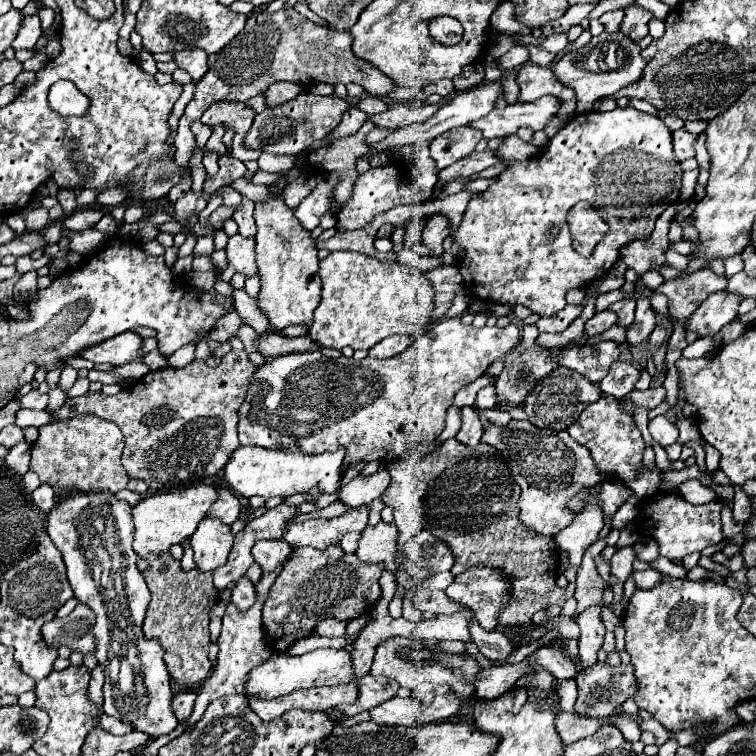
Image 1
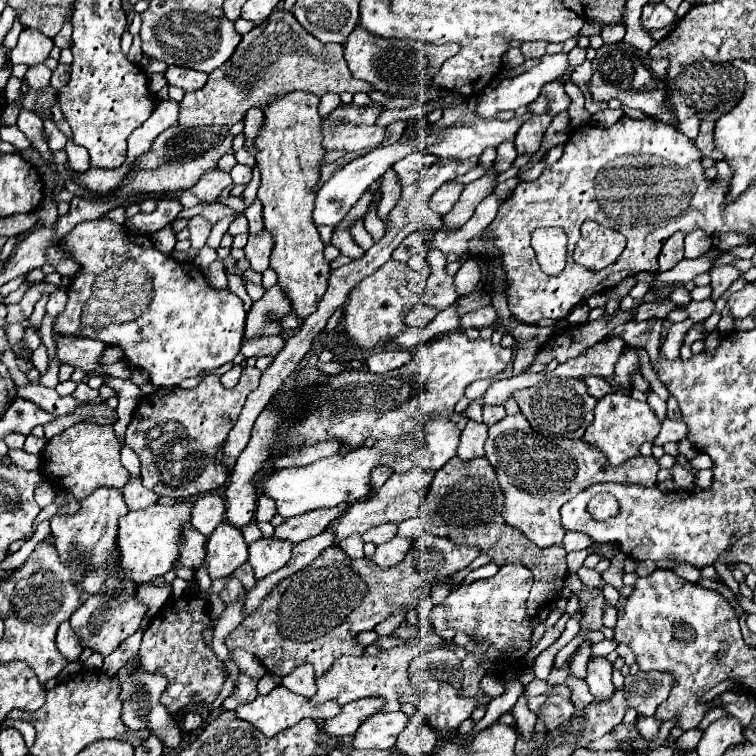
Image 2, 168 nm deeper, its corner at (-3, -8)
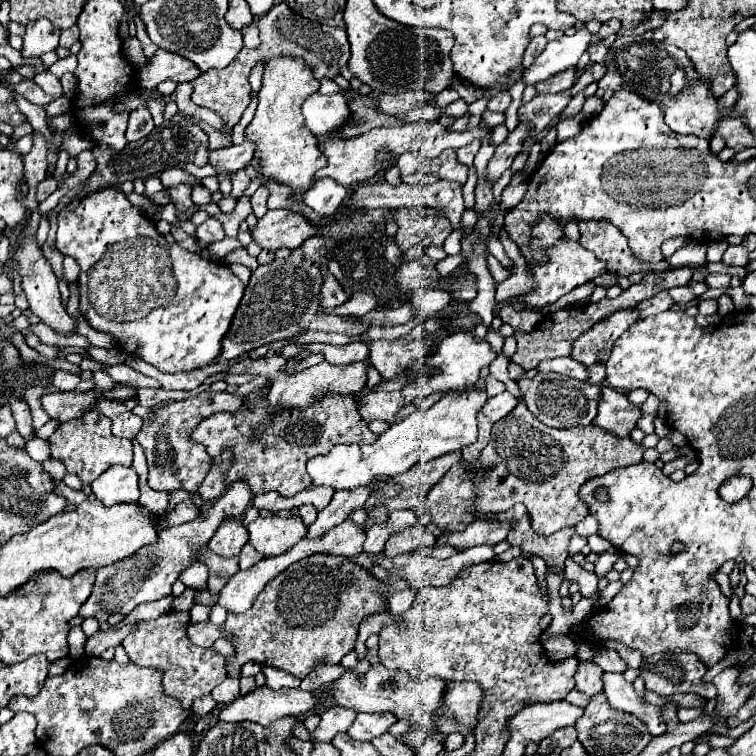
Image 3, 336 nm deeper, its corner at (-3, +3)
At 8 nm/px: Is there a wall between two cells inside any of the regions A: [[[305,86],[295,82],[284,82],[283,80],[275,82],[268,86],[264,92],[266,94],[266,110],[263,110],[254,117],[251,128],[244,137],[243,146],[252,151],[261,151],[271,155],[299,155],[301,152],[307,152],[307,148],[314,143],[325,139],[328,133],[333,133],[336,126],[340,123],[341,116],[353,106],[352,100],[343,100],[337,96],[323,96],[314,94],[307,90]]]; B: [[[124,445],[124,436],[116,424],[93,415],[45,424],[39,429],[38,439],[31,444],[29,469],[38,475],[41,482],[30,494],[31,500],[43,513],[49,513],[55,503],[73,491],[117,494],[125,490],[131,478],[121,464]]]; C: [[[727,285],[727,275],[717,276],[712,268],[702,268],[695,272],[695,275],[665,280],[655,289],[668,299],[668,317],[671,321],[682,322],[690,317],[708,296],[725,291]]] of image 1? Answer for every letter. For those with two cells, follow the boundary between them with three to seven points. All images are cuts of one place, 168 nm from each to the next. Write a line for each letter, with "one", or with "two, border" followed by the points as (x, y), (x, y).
A: two, border (306, 90), (303, 90), (291, 99), (267, 108)
B: two, border (41, 483), (45, 482), (52, 487), (54, 490), (53, 500), (55, 502)
C: one

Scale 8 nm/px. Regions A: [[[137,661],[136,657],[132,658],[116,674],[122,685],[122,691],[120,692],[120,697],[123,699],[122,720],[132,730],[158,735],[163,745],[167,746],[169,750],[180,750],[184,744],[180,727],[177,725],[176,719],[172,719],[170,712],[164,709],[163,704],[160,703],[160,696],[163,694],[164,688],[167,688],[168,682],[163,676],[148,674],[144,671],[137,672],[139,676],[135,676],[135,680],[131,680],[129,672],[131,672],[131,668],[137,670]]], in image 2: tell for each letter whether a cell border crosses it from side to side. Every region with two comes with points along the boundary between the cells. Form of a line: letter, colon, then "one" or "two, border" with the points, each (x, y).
A: one

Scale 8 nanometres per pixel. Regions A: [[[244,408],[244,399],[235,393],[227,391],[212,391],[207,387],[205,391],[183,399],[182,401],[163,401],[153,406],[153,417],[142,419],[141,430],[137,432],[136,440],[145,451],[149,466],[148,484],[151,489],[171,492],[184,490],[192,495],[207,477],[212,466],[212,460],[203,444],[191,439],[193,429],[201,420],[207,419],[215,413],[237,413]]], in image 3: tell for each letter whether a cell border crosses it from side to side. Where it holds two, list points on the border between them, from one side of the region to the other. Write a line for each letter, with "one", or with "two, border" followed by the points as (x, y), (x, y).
A: one

